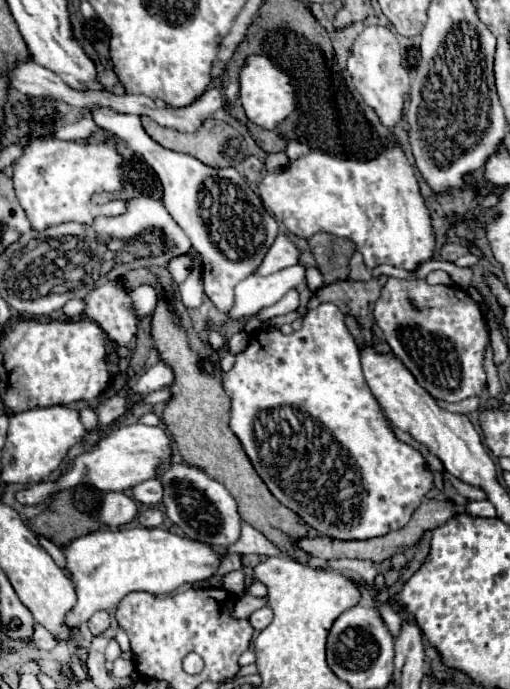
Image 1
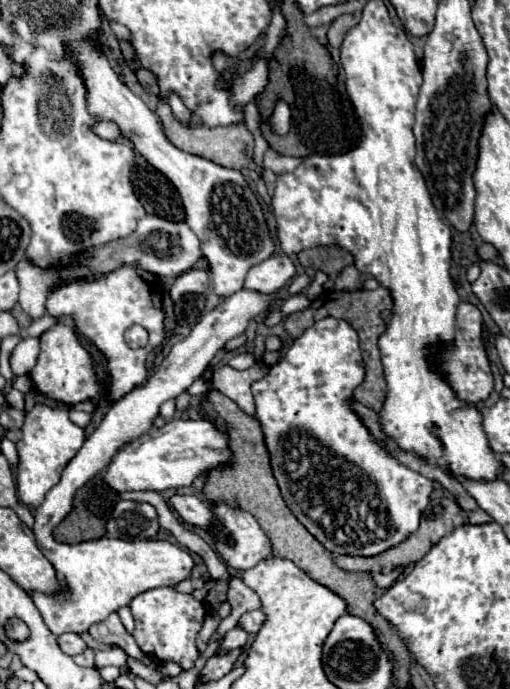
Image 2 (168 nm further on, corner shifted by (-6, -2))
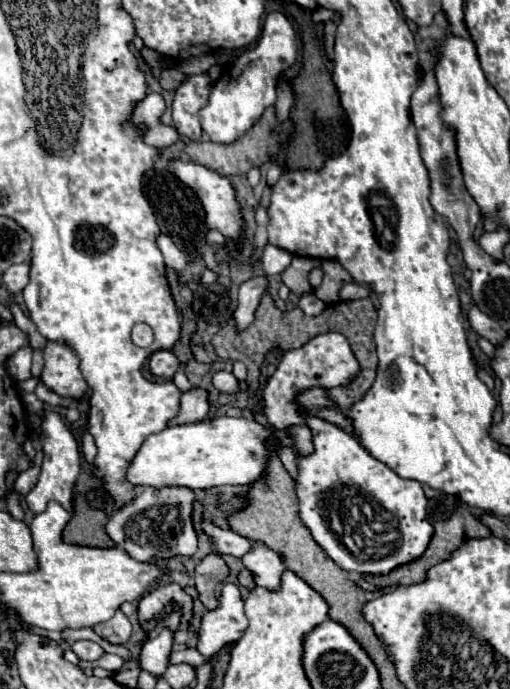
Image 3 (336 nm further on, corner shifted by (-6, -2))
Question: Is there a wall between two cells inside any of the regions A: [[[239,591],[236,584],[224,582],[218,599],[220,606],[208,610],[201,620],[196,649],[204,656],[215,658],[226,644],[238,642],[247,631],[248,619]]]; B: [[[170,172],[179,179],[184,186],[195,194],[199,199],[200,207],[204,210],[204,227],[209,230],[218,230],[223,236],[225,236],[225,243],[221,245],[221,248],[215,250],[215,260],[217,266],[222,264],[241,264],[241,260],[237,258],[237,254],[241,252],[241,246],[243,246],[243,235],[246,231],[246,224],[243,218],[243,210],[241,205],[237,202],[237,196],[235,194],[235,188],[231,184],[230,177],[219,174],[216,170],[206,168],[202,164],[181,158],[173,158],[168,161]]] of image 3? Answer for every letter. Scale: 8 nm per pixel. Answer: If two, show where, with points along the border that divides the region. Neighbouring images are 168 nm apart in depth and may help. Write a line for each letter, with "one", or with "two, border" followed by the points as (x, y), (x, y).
A: one
B: one

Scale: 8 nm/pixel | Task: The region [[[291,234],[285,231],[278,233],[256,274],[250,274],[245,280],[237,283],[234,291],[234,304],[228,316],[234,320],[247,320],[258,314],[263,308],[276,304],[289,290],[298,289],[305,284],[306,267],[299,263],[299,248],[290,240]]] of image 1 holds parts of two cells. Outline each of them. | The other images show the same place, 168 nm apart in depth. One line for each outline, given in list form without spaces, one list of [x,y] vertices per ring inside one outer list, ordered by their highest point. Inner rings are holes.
[[[281,231],[278,233],[265,258],[263,258],[263,262],[258,266],[257,274],[267,276],[300,262],[299,248],[290,238],[291,234],[288,232]]]
[[[302,263],[288,266],[277,273],[261,276],[250,274],[237,283],[234,291],[234,304],[228,316],[234,320],[247,320],[263,308],[276,304],[289,290],[305,284],[306,267]]]

